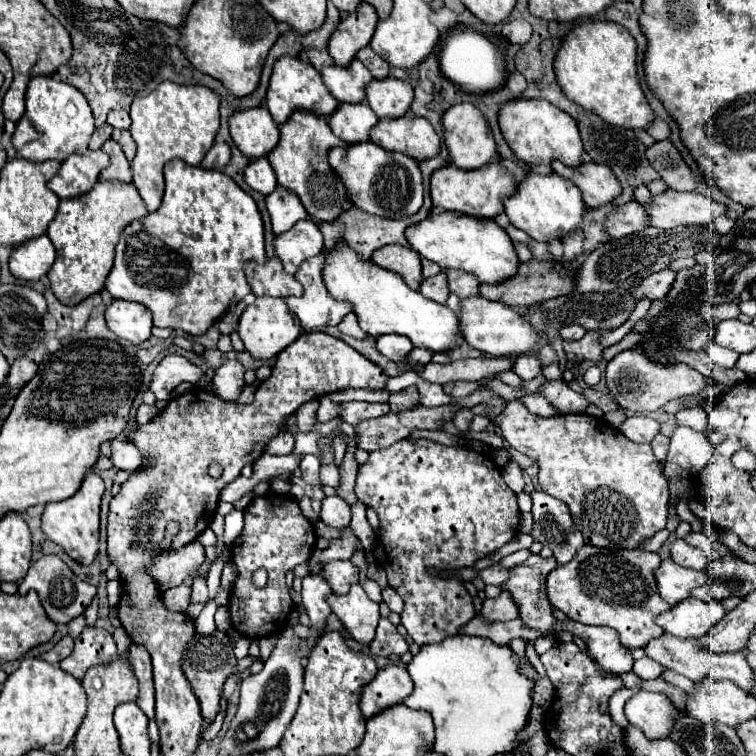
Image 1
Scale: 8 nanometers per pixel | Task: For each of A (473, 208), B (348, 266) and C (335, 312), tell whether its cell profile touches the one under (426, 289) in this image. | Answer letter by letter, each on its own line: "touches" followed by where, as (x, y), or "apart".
A: apart
B: touches (430, 298)
C: apart

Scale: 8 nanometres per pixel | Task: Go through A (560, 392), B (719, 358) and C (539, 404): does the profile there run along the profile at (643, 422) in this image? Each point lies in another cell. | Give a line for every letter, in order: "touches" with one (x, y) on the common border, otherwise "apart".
A: apart
B: apart
C: apart

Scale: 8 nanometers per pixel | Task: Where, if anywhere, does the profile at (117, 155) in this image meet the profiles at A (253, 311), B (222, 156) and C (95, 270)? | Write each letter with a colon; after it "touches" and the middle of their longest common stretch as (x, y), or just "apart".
A: apart
B: apart
C: touches (115, 180)

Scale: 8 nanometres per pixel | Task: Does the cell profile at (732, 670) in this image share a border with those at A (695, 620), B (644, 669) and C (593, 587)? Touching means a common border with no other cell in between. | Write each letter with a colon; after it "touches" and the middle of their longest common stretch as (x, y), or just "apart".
A: touches (680, 637)
B: touches (655, 661)
C: touches (653, 639)

